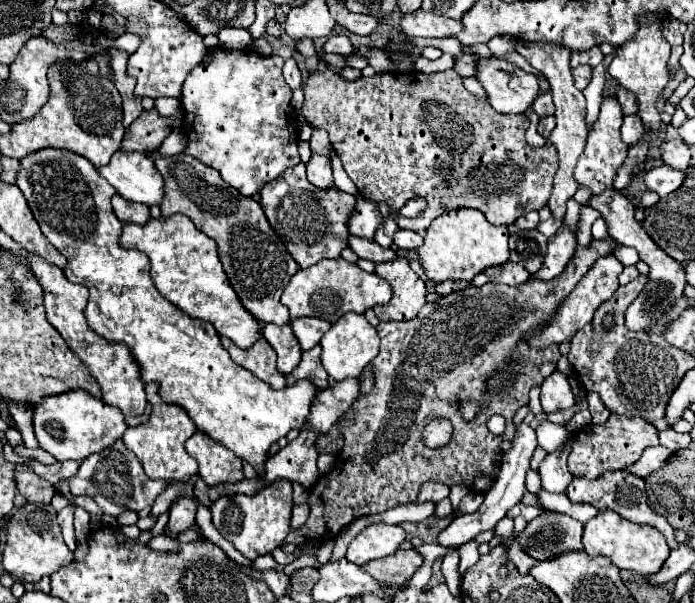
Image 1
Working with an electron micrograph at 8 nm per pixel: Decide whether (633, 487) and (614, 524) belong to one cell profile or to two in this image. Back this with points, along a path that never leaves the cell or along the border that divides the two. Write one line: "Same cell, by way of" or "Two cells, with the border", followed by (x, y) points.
Two cells, with the border (600, 511), (613, 510), (613, 512), (617, 512), (617, 514), (631, 522), (653, 526), (653, 528), (660, 530), (665, 535), (667, 544), (671, 549)

